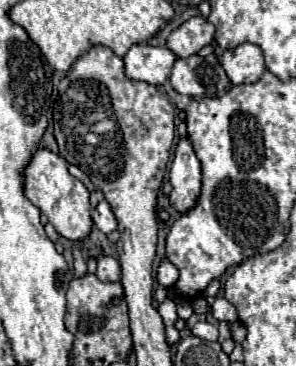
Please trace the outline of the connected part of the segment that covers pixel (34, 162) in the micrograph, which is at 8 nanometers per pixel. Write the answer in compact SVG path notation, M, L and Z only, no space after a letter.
M38 146L32 154L32 160L24 168L24 196L40 208L42 214L48 216L50 224L56 228L56 232L68 240L82 240L90 234L92 218L90 218L90 194L86 186L70 176L68 162L50 152L48 148Z

